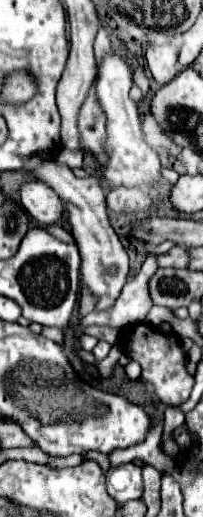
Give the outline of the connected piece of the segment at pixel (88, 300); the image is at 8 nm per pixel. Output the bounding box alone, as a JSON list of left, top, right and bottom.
[79,286,95,316]

